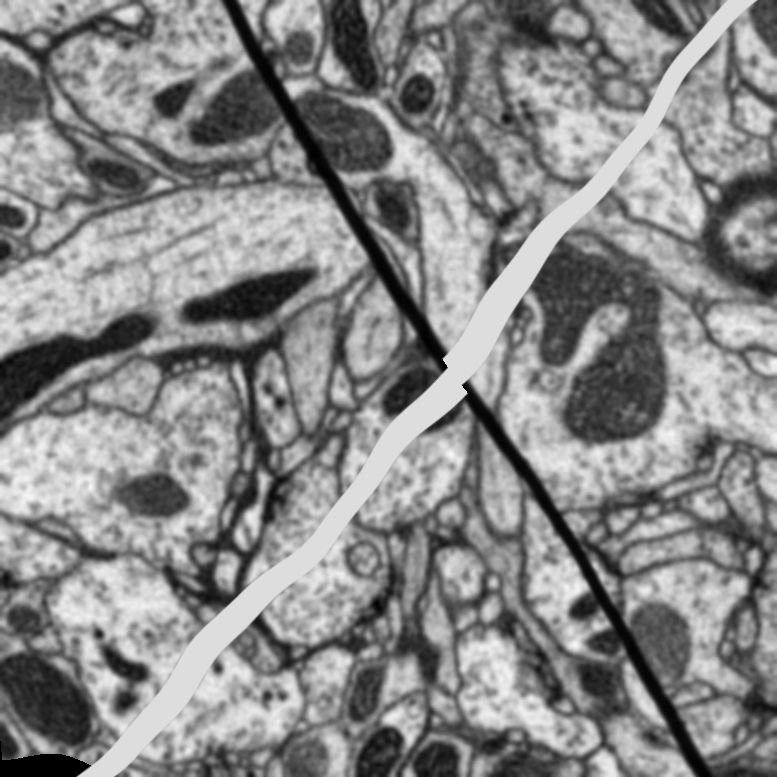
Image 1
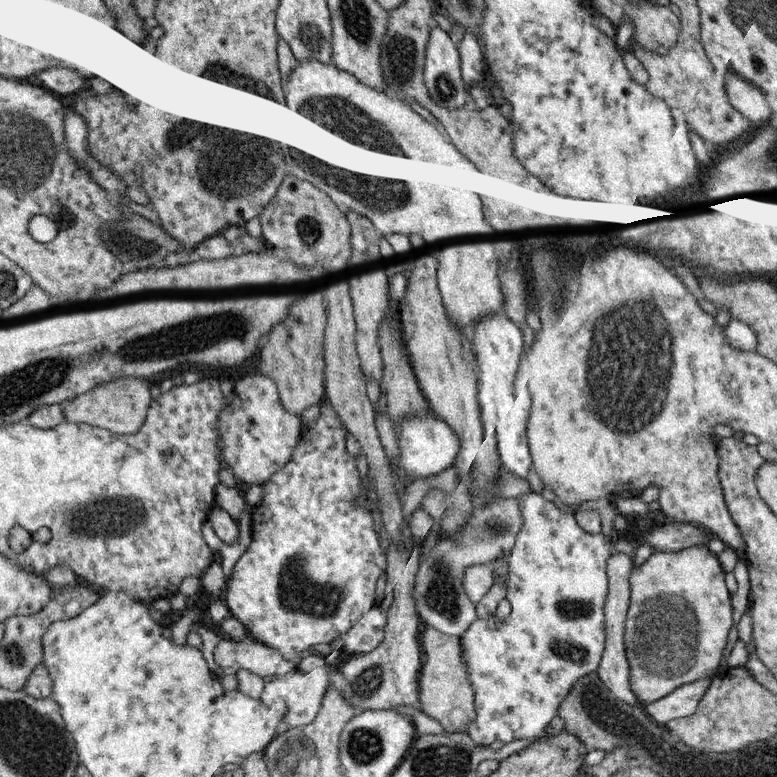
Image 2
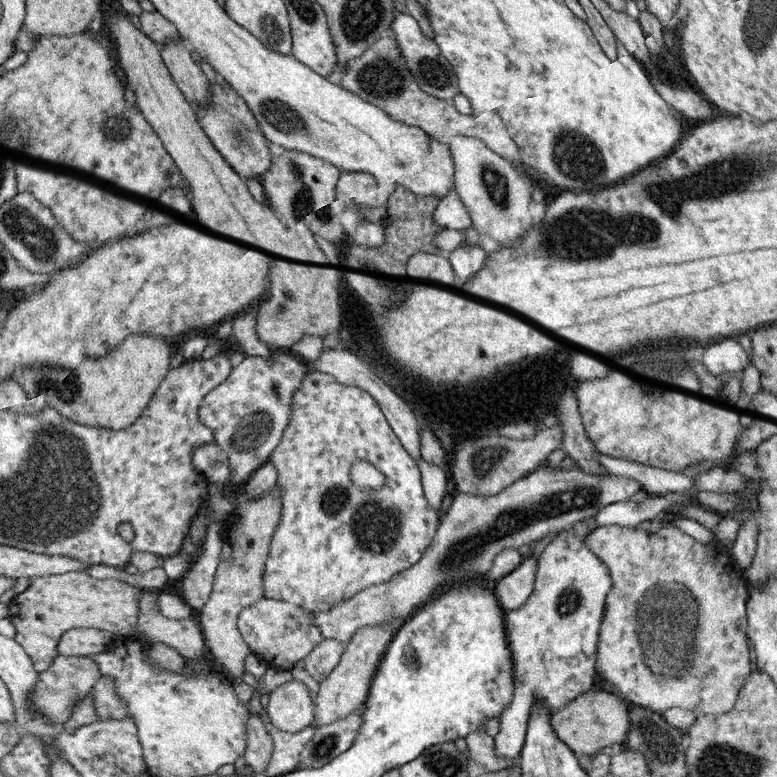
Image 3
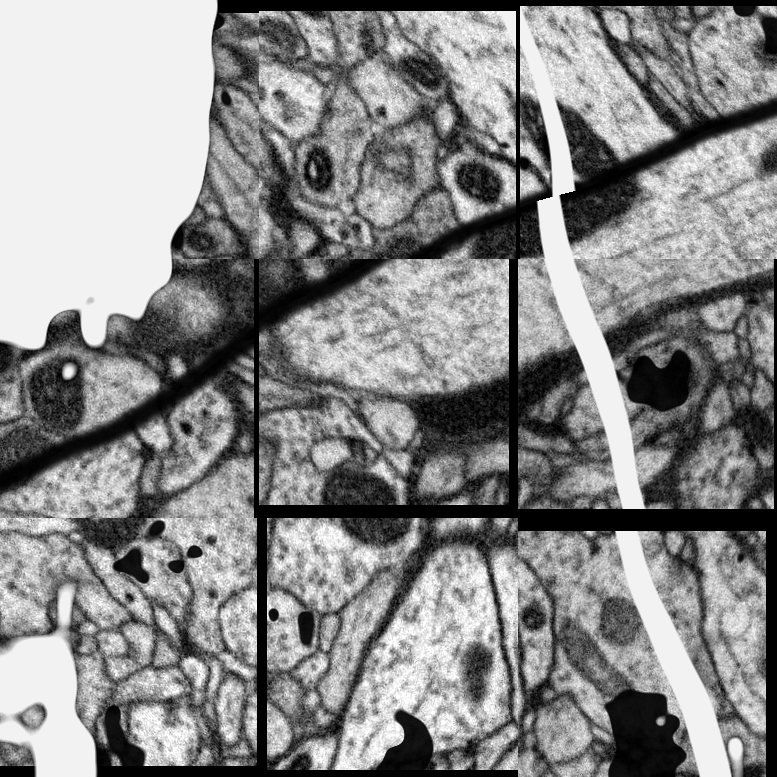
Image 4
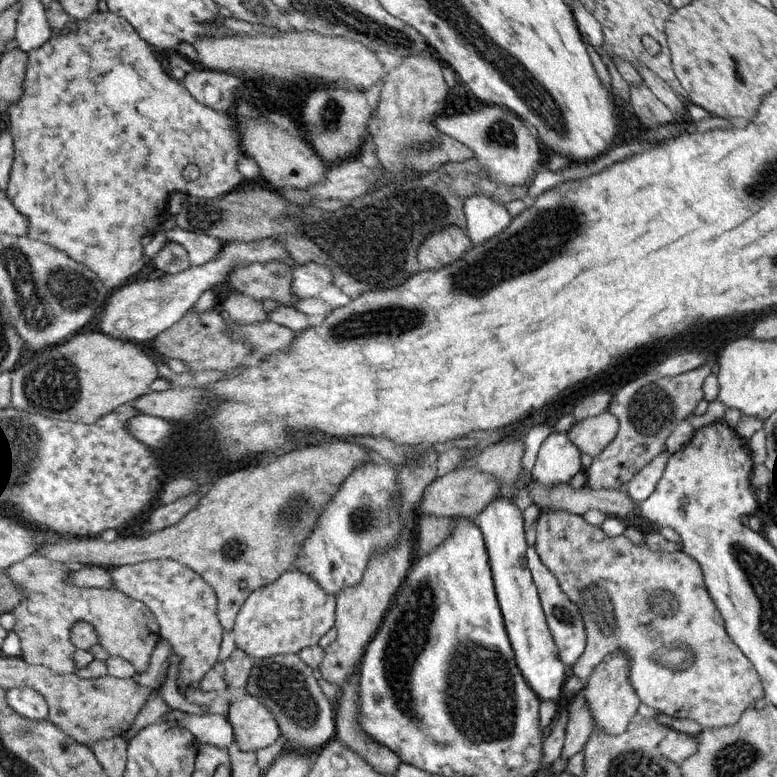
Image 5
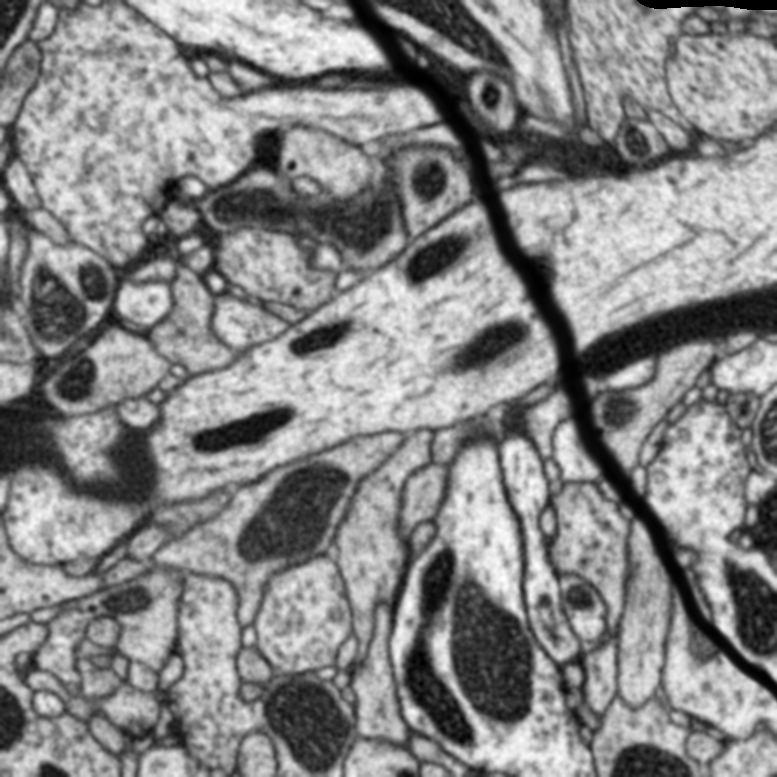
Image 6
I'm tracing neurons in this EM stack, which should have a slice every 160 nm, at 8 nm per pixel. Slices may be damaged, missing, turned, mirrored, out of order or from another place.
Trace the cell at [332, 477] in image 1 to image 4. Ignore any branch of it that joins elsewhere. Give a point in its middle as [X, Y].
[333, 537]

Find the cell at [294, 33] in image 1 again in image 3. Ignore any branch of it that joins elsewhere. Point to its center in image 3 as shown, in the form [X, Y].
[257, 7]

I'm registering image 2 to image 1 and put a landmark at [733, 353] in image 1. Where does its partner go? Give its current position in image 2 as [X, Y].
[733, 334]

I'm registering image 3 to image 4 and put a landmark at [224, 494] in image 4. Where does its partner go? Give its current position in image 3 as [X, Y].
[256, 500]

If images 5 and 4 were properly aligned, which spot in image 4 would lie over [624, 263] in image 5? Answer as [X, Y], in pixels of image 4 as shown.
[634, 234]

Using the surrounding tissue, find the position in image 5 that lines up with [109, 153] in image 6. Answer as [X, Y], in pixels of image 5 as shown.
[104, 173]

